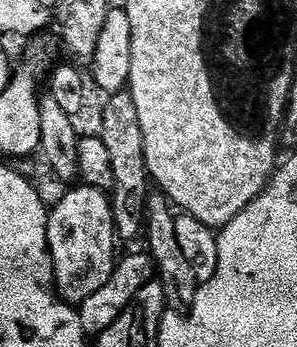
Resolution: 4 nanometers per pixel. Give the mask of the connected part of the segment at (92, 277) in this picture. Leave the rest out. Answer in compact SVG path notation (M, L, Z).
M76 184L48 211L48 247L56 277L56 293L74 307L90 300L114 272L118 261L118 235L111 197L105 191Z

